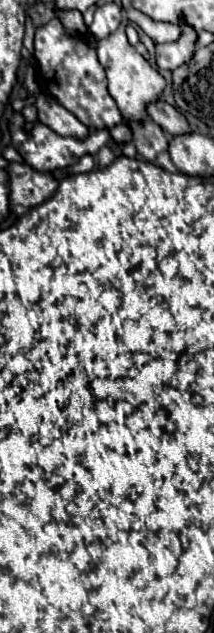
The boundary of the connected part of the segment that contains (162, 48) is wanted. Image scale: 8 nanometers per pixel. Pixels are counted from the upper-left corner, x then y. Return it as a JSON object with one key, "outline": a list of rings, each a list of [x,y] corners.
{"outline":[[[182,26],[184,34],[180,36],[178,42],[172,44],[156,44],[156,64],[162,70],[174,70],[190,58],[196,50],[196,30],[190,26]]]}

